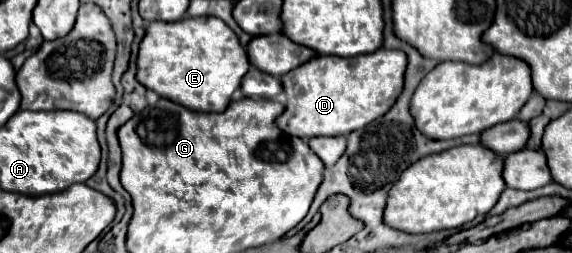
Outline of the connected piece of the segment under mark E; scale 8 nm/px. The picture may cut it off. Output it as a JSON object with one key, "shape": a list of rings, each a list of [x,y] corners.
{"shape":[[[187,17],[175,23],[149,23],[137,53],[137,81],[159,97],[171,99],[191,111],[225,111],[249,59],[237,35],[217,17]]]}

